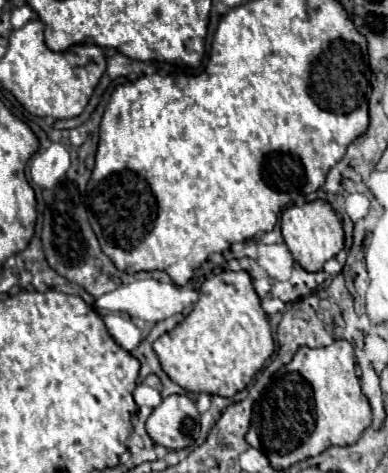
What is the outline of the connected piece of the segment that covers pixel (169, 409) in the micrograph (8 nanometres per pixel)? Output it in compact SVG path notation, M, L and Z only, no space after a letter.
M186 395L164 397L150 413L146 433L156 445L166 449L186 449L200 437L200 413Z

